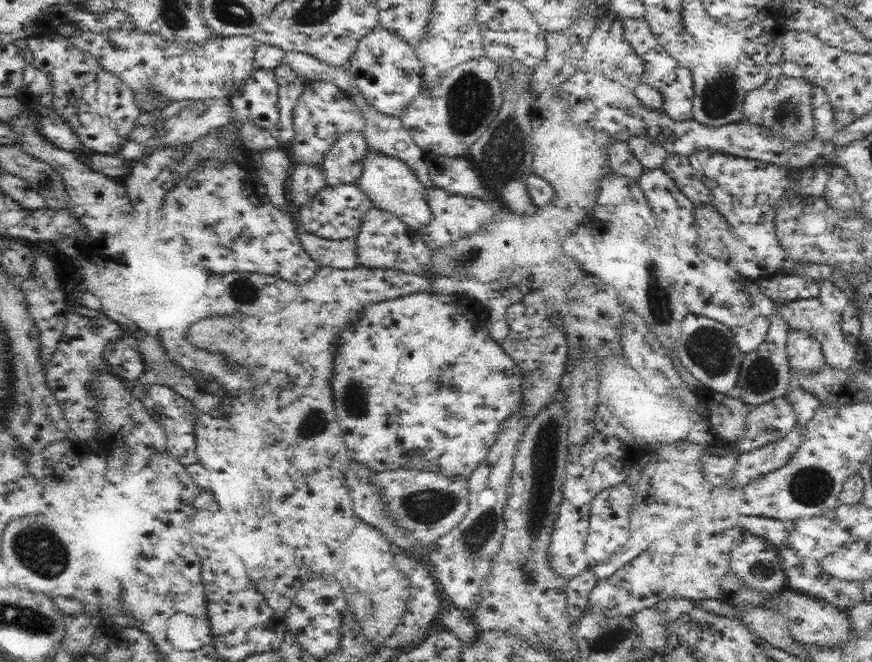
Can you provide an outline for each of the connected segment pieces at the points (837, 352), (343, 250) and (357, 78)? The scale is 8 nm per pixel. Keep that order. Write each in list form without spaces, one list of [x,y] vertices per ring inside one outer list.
[[[818,297],[796,299],[788,301],[780,308],[780,316],[786,321],[790,329],[808,331],[820,341],[825,363],[833,369],[848,371],[856,356],[856,345],[846,341],[841,329],[842,314],[830,310]]]
[[[298,223],[298,238],[302,242],[301,246],[308,252],[308,255],[320,266],[332,267],[337,269],[351,269],[357,266],[357,243],[355,238],[332,240],[325,239],[317,234],[308,232],[303,228],[300,228]]]
[[[382,25],[375,26],[372,32],[358,40],[356,51],[349,60],[345,71],[361,96],[380,113],[400,117],[404,108],[420,93],[419,56],[400,34],[386,30]]]

